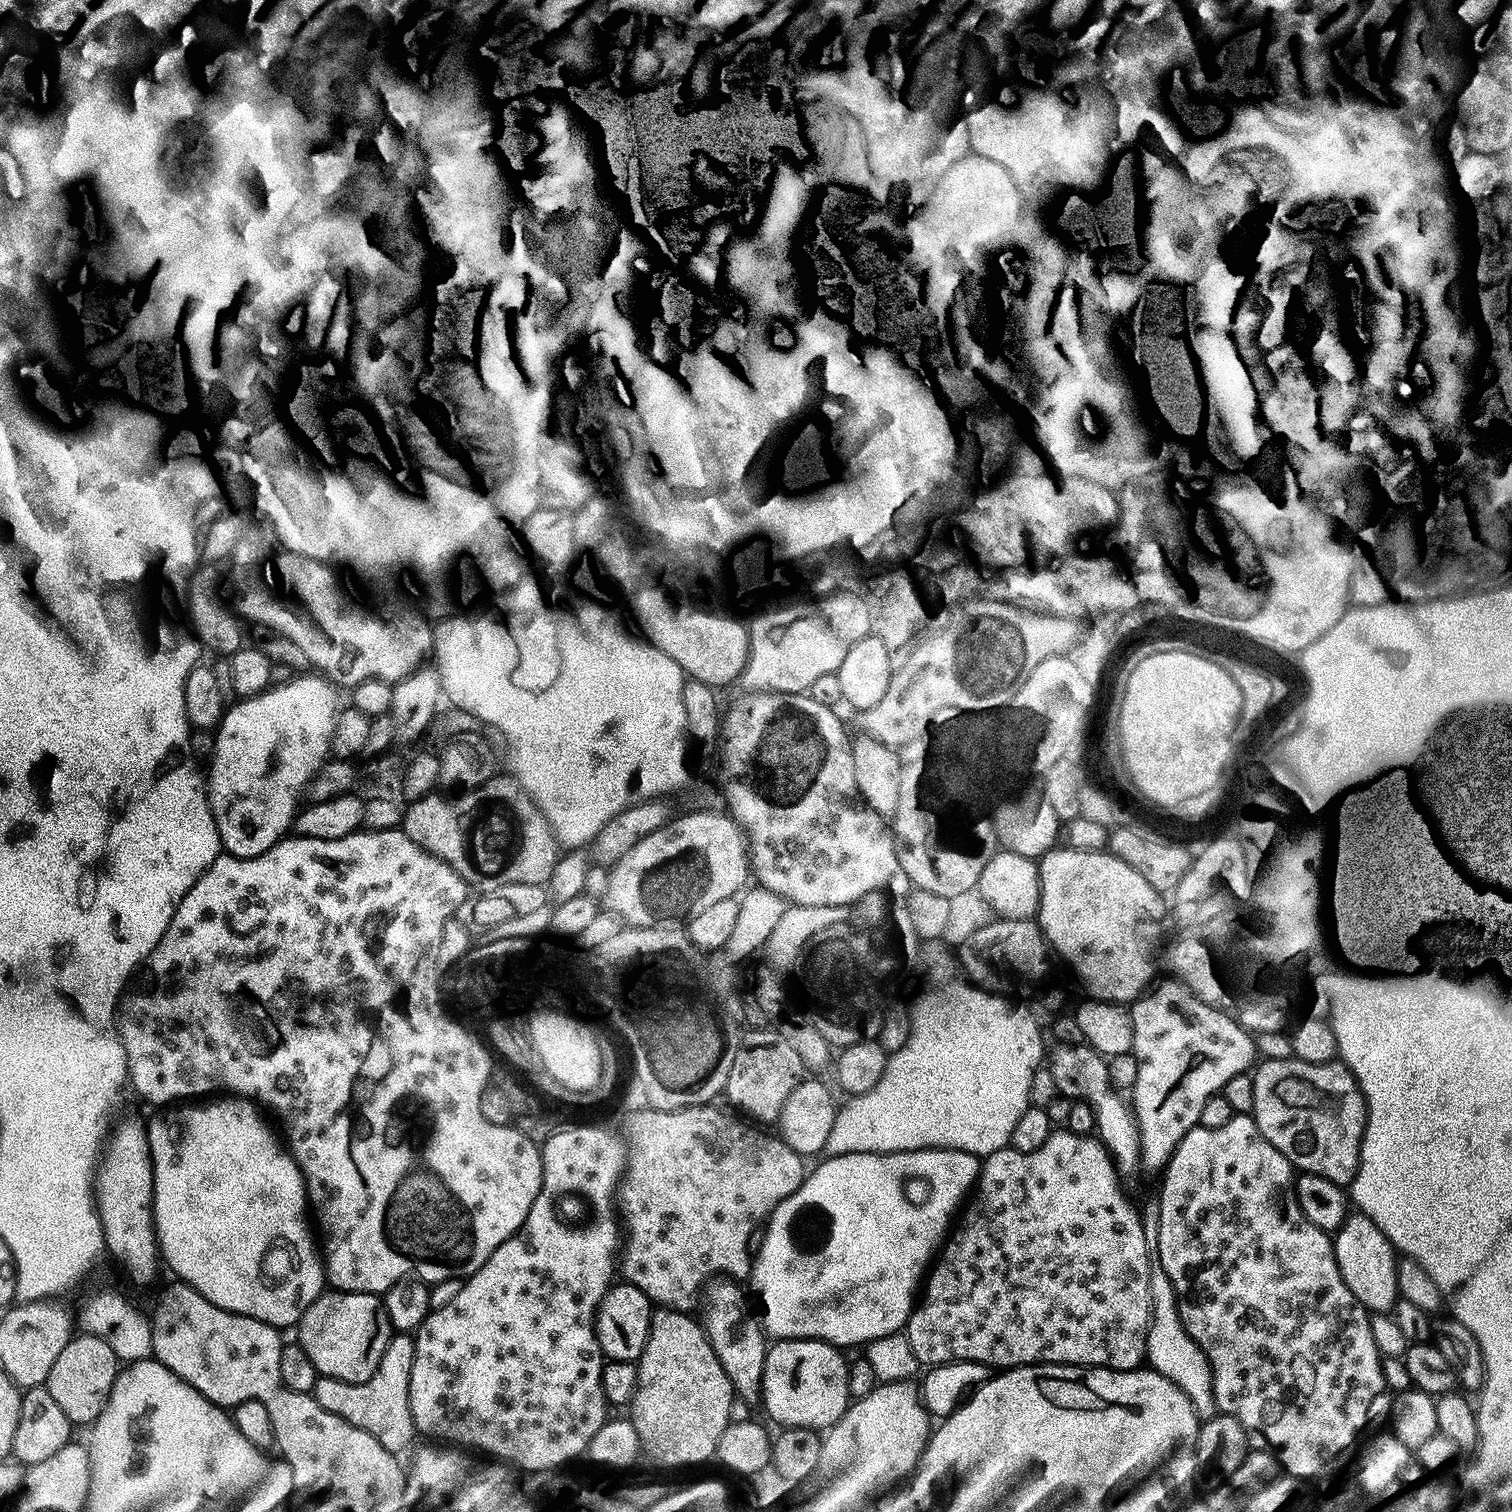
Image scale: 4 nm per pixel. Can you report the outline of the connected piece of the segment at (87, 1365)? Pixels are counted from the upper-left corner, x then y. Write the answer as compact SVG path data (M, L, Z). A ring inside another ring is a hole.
M76 1334L66 1342L62 1354L55 1359L46 1386L54 1402L58 1402L58 1406L65 1412L66 1418L70 1418L73 1426L91 1426L106 1406L117 1371L116 1355L105 1340L91 1334Z

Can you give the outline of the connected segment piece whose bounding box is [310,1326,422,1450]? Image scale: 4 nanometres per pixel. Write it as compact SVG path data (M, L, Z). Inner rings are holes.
M400 1326L390 1338L390 1346L374 1378L361 1384L351 1384L342 1378L318 1374L314 1378L314 1386L310 1394L318 1402L322 1402L326 1410L334 1410L354 1422L362 1422L382 1433L395 1448L407 1450L412 1447L412 1443L422 1432L414 1398L417 1360L418 1334L416 1328Z

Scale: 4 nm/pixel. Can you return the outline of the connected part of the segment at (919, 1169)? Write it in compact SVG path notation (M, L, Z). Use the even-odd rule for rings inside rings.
M891 1152L881 1156L839 1156L821 1164L808 1166L801 1176L799 1173L793 1179L792 1187L779 1196L764 1213L762 1227L752 1250L752 1259L748 1261L746 1281L756 1311L759 1335L764 1340L768 1339L772 1346L814 1340L817 1344L829 1344L837 1350L845 1350L844 1348L856 1350L860 1345L870 1342L870 1338L886 1338L886 1334L905 1331L922 1299L922 1285L926 1280L930 1257L937 1251L945 1235L946 1225L953 1219L954 1209L961 1203L971 1178L972 1164L968 1157L953 1152Z

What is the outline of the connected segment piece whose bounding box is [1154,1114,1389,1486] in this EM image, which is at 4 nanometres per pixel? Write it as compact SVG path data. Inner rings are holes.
M1234 1114L1218 1126L1197 1127L1180 1148L1158 1201L1160 1225L1156 1228L1154 1251L1162 1262L1162 1270L1166 1270L1166 1278L1170 1278L1170 1286L1174 1286L1185 1326L1193 1339L1204 1348L1212 1363L1221 1409L1248 1427L1253 1445L1259 1451L1278 1454L1292 1467L1293 1473L1318 1474L1333 1485L1344 1486L1355 1481L1352 1479L1359 1472L1363 1473L1372 1459L1374 1448L1368 1437L1366 1410L1370 1410L1389 1395L1386 1374L1388 1368L1378 1346L1375 1321L1366 1315L1362 1302L1358 1302L1354 1290L1350 1290L1346 1282L1346 1274L1340 1265L1337 1241L1322 1230L1310 1226L1304 1221L1302 1214L1298 1214L1298 1206L1293 1196L1294 1188L1292 1172L1262 1138L1251 1115Z

